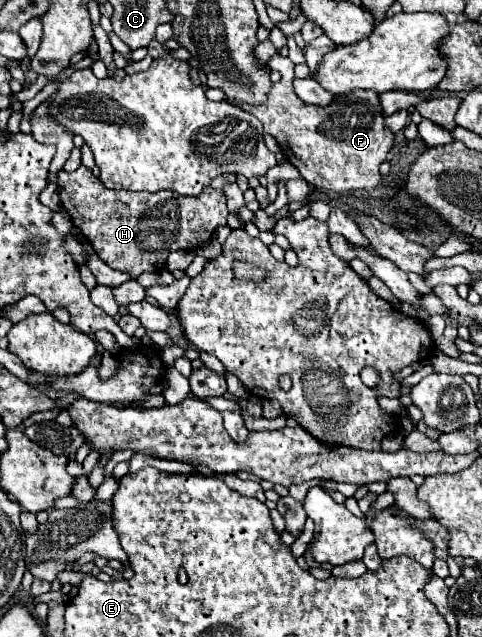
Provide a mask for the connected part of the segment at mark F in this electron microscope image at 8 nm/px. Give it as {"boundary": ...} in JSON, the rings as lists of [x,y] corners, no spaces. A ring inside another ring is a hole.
{"boundary":[[[274,28],[270,42],[276,46],[276,54],[270,58],[268,66],[282,74],[282,80],[272,84],[268,100],[262,102],[262,106],[240,104],[240,108],[248,110],[264,124],[264,132],[278,140],[290,164],[294,164],[318,190],[350,192],[378,186],[382,180],[378,166],[386,160],[388,150],[394,146],[394,132],[384,124],[378,94],[374,94],[374,90],[350,90],[350,94],[334,96],[330,106],[304,104],[296,98],[292,88],[295,65],[290,58],[282,58],[279,53],[280,48],[286,46],[286,36]]]}

